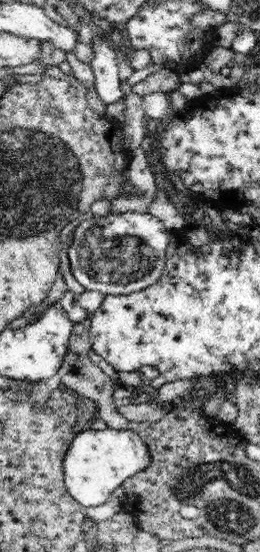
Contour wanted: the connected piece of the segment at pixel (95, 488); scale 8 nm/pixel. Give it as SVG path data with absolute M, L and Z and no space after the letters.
M87 429L73 437L72 447L64 459L64 482L68 492L85 507L103 505L129 477L136 476L152 464L152 453L144 438L131 430Z

